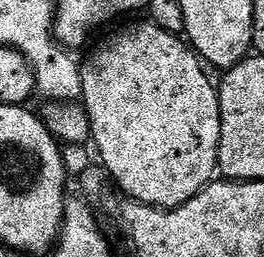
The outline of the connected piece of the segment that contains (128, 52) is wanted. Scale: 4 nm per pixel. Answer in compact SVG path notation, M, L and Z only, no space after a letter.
M149 22L134 24L123 32L115 34L111 40L106 40L90 56L82 69L82 99L88 118L90 119L90 134L93 147L98 147L101 167L108 173L111 181L115 180L126 191L125 195L131 200L138 200L153 208L179 208L196 194L200 194L207 184L215 179L218 172L218 143L220 142L220 102L215 81L206 77L207 69L197 52L190 47L182 36L174 36L168 30L160 30L160 26Z

